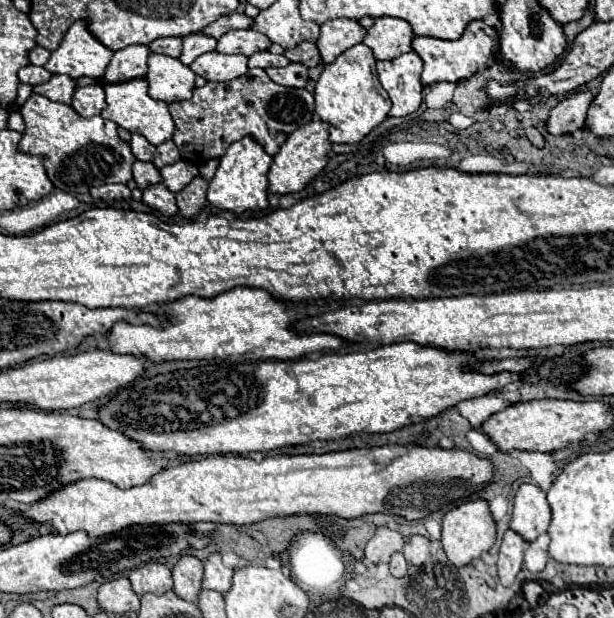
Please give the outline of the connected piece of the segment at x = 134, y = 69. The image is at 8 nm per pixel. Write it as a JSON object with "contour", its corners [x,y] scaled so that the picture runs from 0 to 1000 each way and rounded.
{"contour":[[[208,73],[189,83],[169,118],[169,131],[199,134],[235,125],[241,118],[241,89],[241,73]]]}

